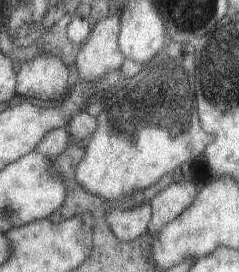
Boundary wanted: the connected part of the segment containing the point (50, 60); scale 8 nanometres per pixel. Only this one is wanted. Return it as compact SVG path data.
M40 54L20 68L18 94L42 100L60 100L70 88L70 64L56 54Z

